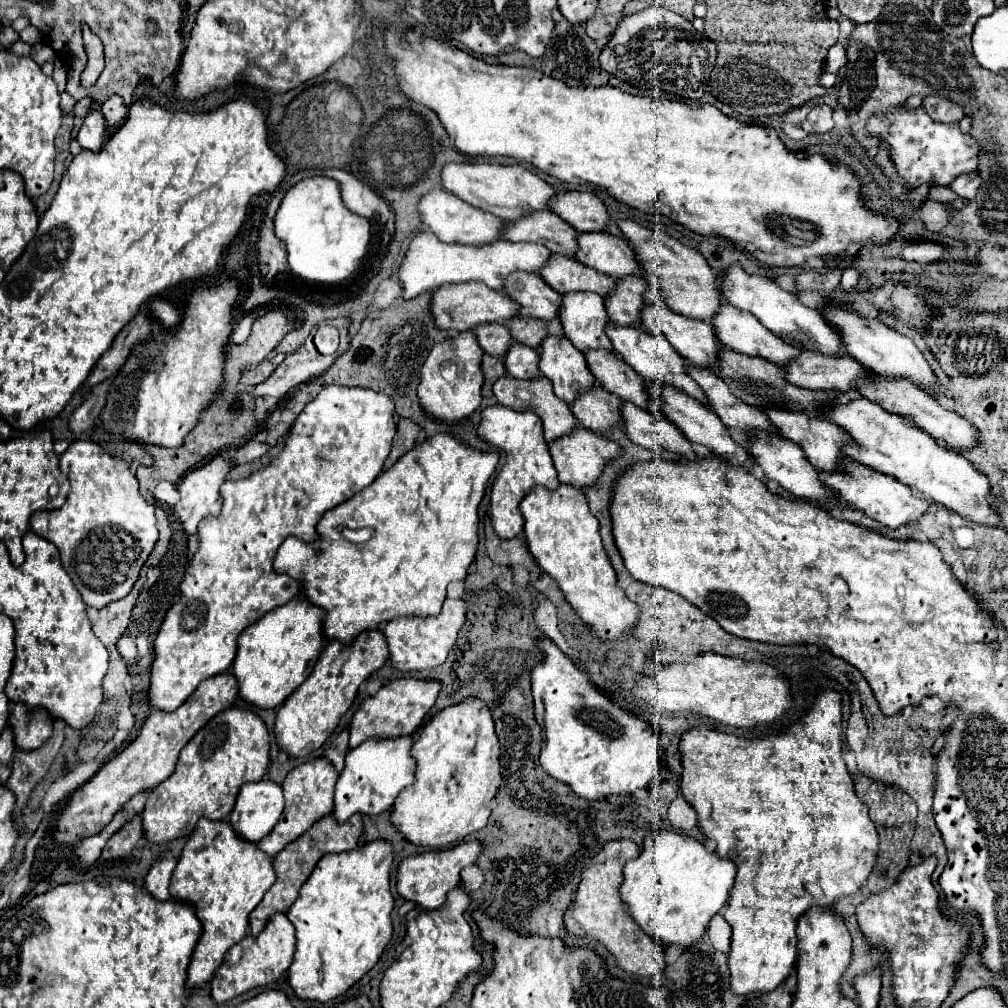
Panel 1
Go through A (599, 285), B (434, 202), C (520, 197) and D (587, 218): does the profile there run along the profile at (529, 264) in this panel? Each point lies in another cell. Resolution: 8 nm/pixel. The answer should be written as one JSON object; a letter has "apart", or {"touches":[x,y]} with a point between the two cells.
{"A":{"touches":[544,263]},"B":{"touches":[459,242]},"C":"apart","D":"apart"}

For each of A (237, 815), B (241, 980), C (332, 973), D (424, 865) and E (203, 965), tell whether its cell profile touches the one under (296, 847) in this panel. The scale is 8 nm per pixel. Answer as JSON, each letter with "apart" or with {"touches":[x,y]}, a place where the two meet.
{"A":"apart","B":{"touches":[265,924]},"C":{"touches":[314,868]},"D":"apart","E":{"touches":[263,896]}}

